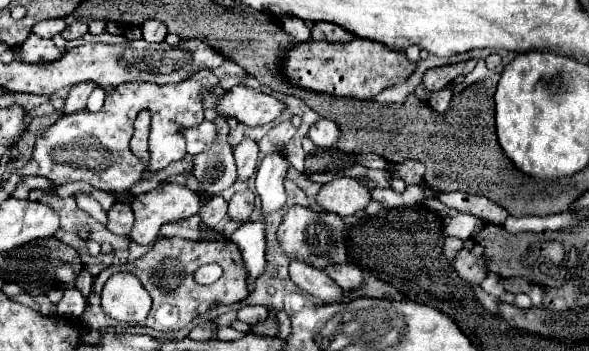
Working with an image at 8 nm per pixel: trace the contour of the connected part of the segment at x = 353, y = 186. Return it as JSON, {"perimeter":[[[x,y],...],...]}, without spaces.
{"perimeter":[[[343,176],[323,184],[315,200],[327,212],[349,216],[359,210],[365,210],[365,206],[371,202],[371,192],[357,178]]]}

